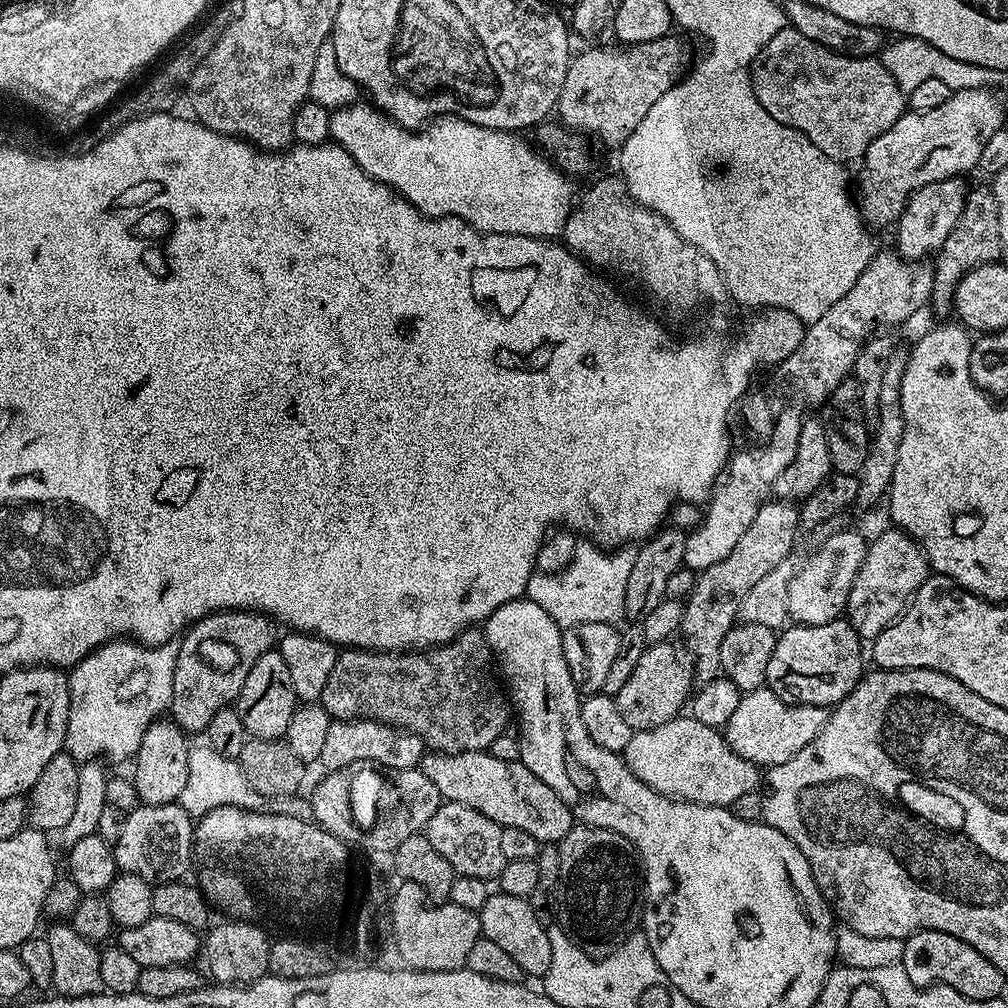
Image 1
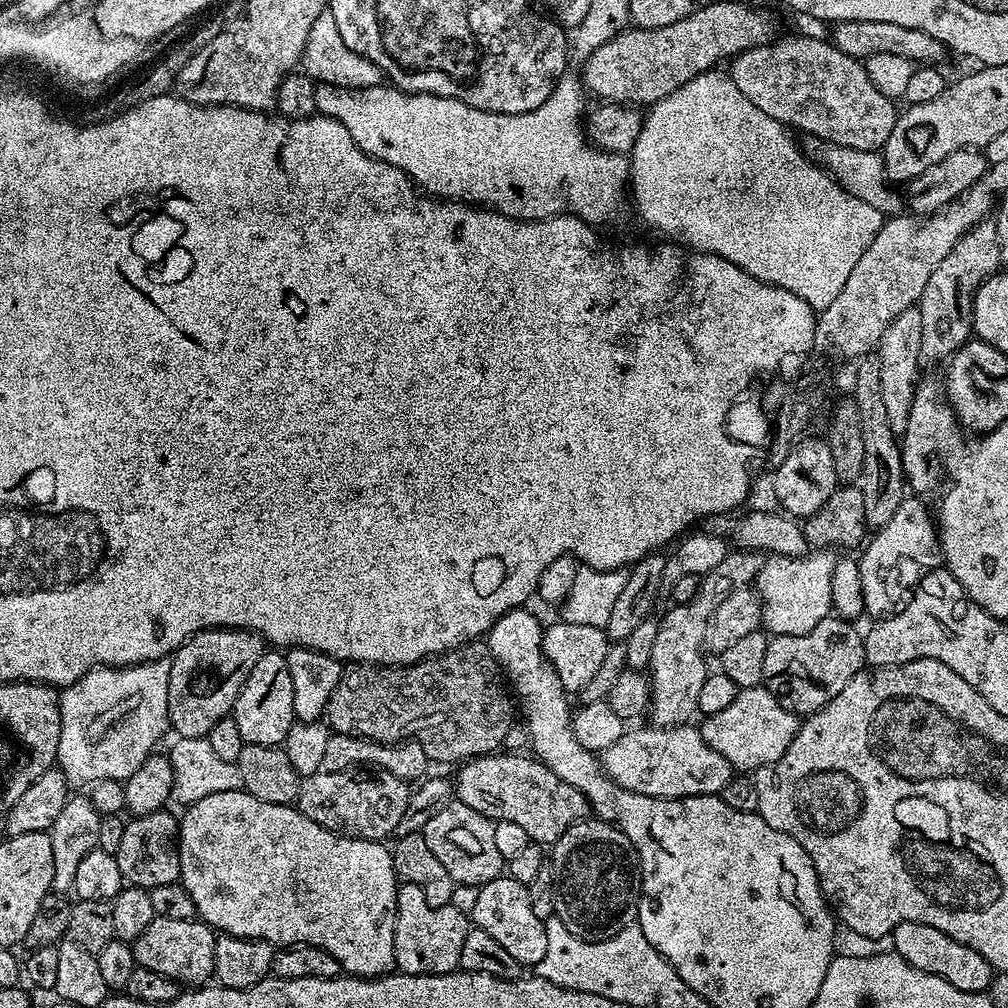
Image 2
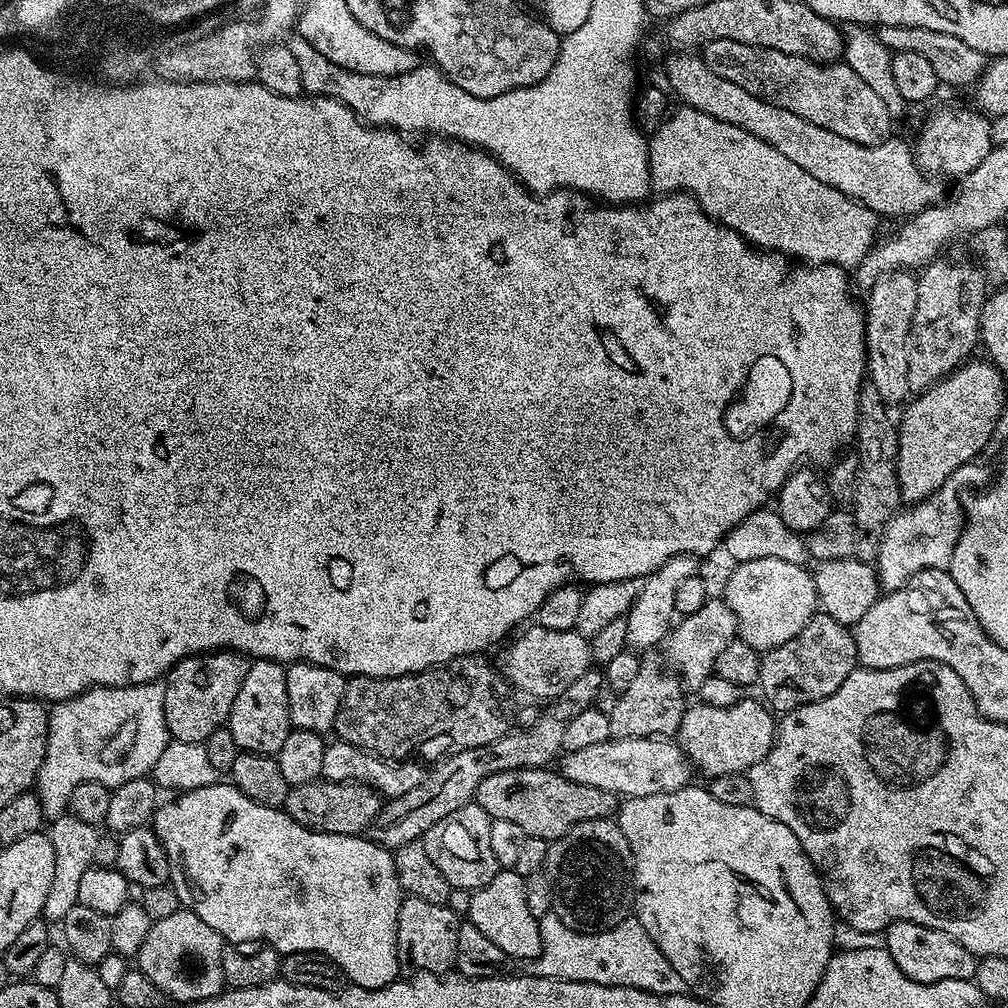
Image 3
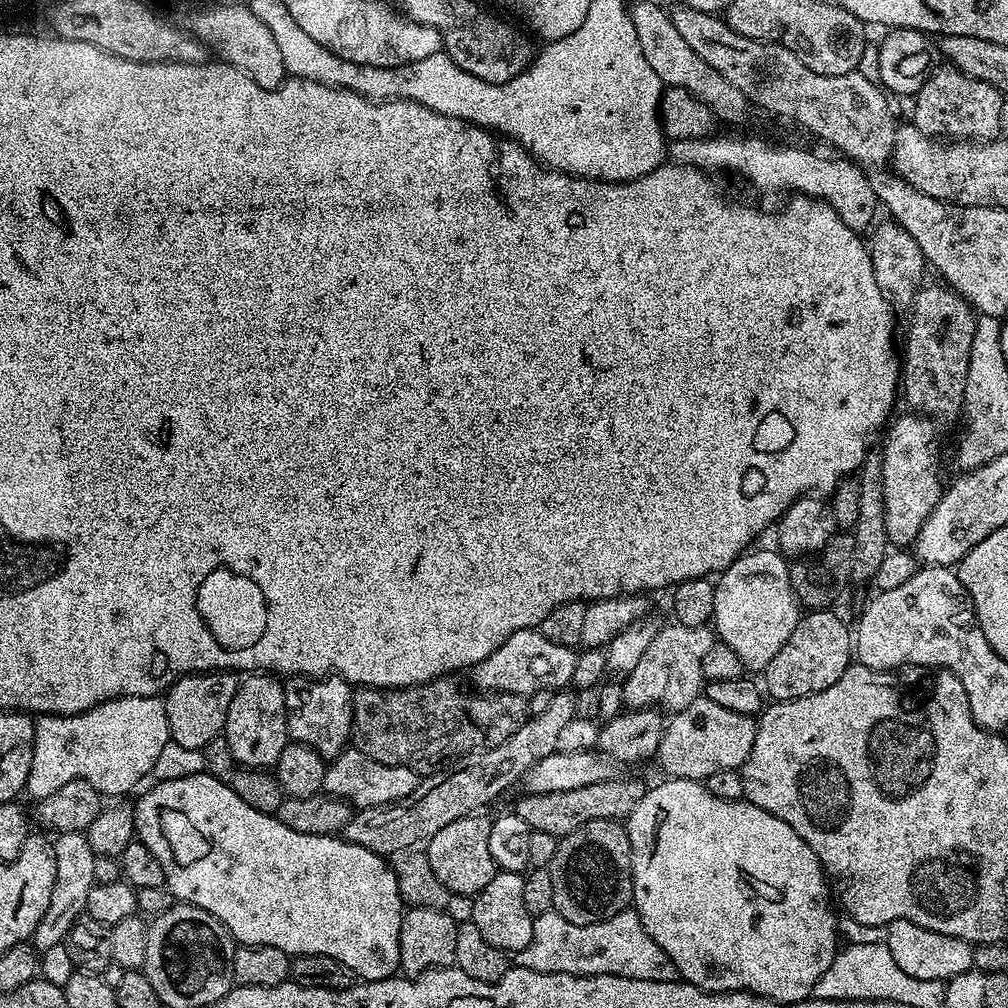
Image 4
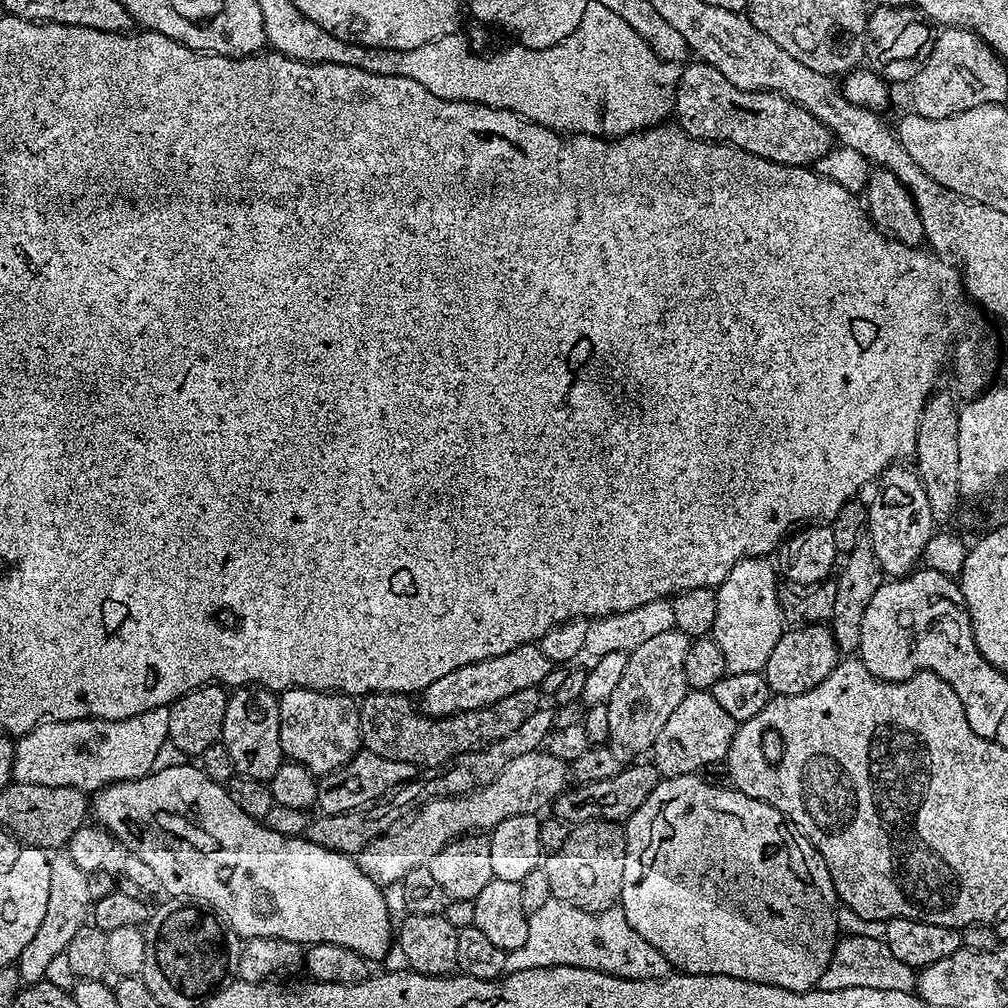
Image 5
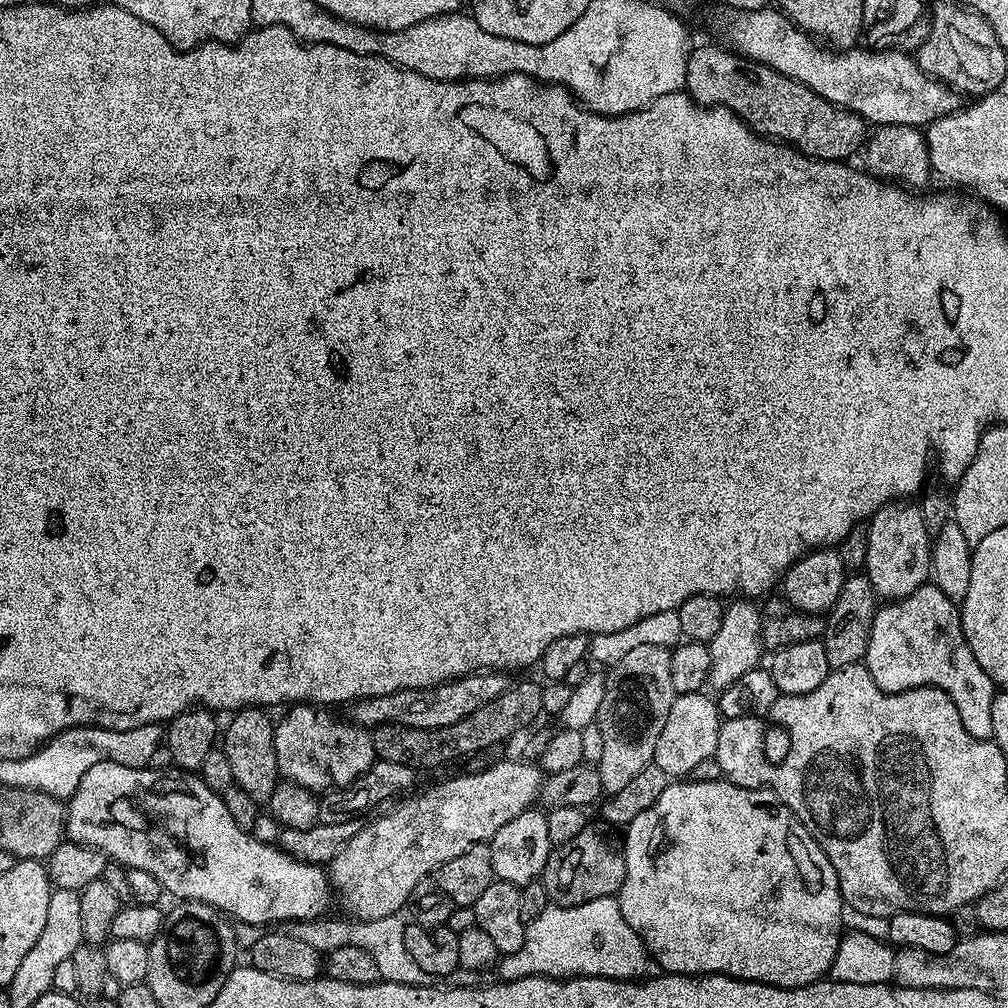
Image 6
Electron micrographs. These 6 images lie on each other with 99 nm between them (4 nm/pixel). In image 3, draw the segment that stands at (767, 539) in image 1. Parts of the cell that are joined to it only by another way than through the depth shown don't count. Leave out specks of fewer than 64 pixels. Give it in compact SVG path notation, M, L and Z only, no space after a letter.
M652 654L645 655L641 659L638 674L634 674L634 682L630 682L630 686L626 686L626 690L615 697L612 708L607 709L610 737L617 740L647 736L672 738L679 733L686 707L686 689L679 675L657 660Z

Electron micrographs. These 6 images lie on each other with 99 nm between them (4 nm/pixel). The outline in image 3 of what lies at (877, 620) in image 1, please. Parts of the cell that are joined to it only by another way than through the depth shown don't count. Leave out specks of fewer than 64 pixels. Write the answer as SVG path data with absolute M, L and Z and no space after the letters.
M981 462L963 464L942 482L942 486L925 500L905 507L892 517L888 529L880 543L880 552L876 555L874 567L879 576L880 587L885 593L897 592L912 577L927 568L947 569L954 558L954 546L958 546L960 531L964 529L966 504L960 495L967 488L980 490L993 479L993 469L988 469Z

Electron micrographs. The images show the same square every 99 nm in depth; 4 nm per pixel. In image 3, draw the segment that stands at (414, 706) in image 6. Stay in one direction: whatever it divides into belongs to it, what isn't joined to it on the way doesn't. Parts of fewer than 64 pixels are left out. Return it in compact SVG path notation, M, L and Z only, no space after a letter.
M525 627L515 637L517 640L505 650L504 657L498 660L498 668L513 689L521 688L528 695L526 697L548 702L560 696L562 690L566 690L570 682L574 682L574 678L582 678L582 674L589 671L592 664L592 646L589 637L575 630L528 627Z

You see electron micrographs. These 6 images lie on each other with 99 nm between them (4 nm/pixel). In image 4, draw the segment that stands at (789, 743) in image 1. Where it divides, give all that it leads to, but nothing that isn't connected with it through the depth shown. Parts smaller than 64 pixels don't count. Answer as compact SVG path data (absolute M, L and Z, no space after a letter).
M701 698L690 702L690 706L675 713L665 723L655 759L660 760L665 777L704 782L715 771L743 769L750 746L754 746L755 733L756 720L753 717L734 714L734 710L718 706L718 702Z

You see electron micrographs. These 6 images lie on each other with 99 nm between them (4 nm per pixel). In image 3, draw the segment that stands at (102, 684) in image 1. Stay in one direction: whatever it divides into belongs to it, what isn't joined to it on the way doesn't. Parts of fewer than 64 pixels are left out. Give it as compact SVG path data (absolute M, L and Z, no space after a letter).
M131 684L121 688L90 688L73 700L58 700L48 708L48 741L46 754L36 775L34 791L42 802L44 815L49 821L65 815L72 800L72 791L86 782L98 782L110 790L122 786L122 782L134 782L134 778L148 776L156 761L166 749L170 737L164 717L164 685Z

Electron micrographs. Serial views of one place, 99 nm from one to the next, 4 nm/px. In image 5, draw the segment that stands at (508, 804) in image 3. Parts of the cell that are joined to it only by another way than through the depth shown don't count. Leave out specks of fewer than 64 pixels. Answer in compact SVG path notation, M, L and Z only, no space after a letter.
M651 762L645 764L632 764L625 767L614 778L606 778L606 782L592 782L589 784L576 784L569 787L554 801L555 819L564 820L570 826L585 824L588 820L610 820L613 822L626 822L654 794L654 786L660 784L662 777L656 765Z

